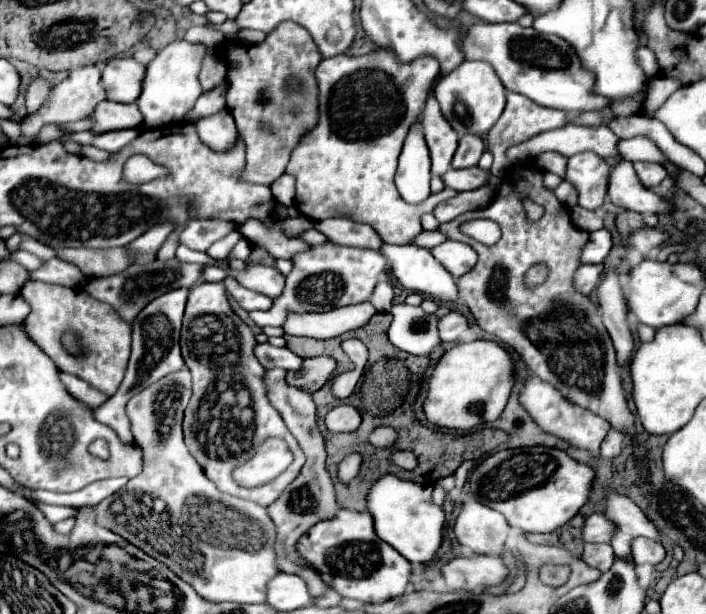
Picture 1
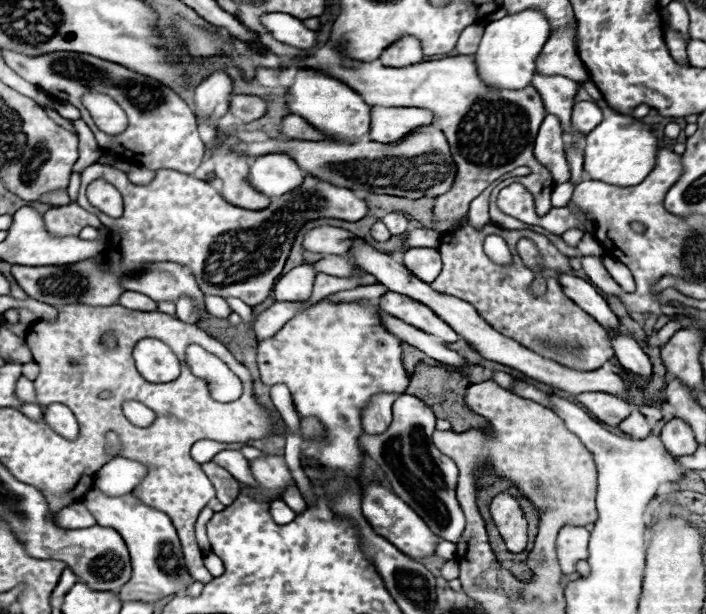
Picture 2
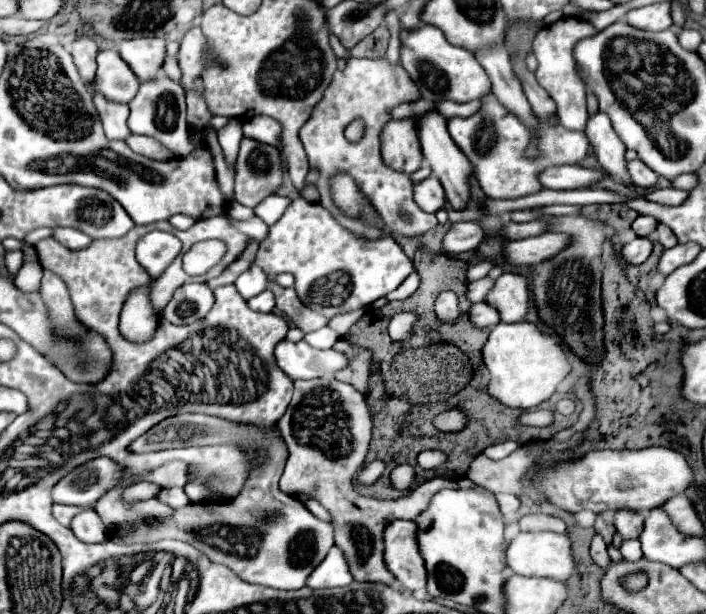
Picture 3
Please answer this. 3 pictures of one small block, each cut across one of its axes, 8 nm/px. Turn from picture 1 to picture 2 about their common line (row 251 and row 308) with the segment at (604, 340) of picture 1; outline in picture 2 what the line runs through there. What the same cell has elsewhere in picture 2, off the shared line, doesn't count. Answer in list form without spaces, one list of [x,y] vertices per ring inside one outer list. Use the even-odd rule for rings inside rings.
[[[462,224],[444,234],[440,244],[442,256],[442,272],[430,284],[436,292],[456,296],[474,304],[480,316],[500,334],[516,340],[528,350],[556,360],[562,366],[574,370],[596,370],[604,362],[614,356],[614,348],[610,344],[610,334],[582,308],[578,308],[558,284],[558,276],[562,272],[570,272],[570,258],[564,256],[544,234],[536,234],[532,230],[504,230],[498,226],[484,226],[482,230],[474,230],[468,224]],[[496,234],[502,236],[512,252],[510,264],[496,264],[484,254],[484,238]],[[520,238],[530,238],[538,244],[544,262],[546,262],[546,282],[548,288],[544,294],[536,296],[530,292],[530,284],[534,280],[532,270],[524,266],[516,252],[516,242]]]

